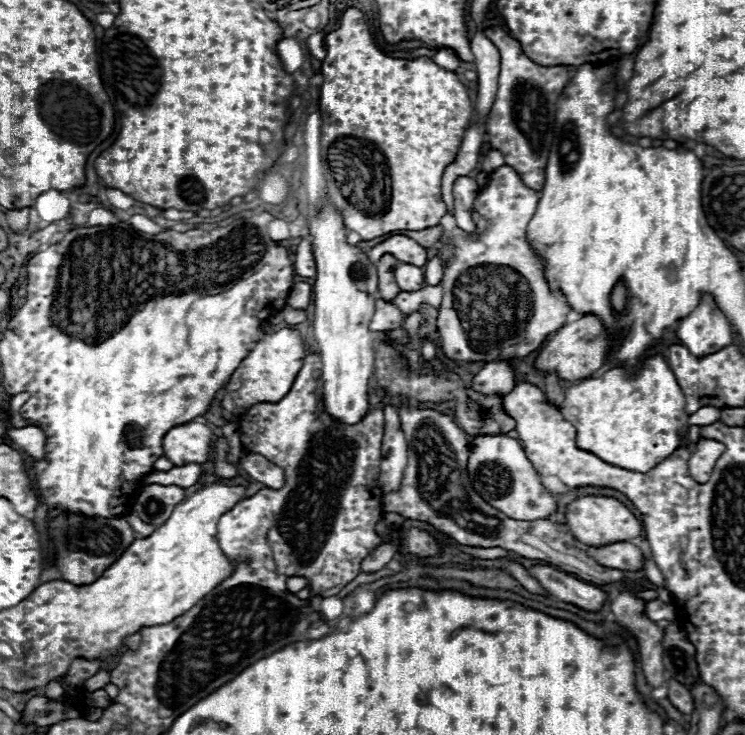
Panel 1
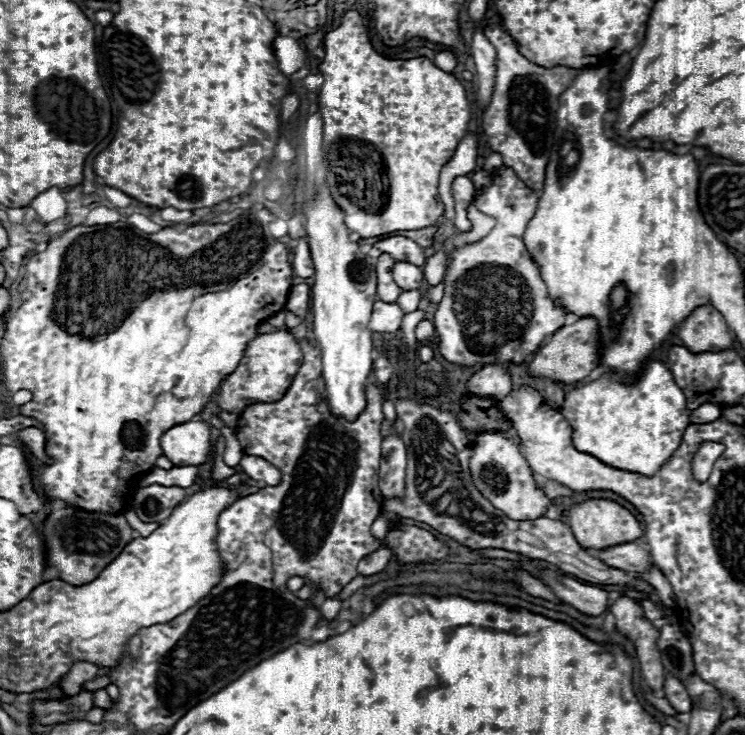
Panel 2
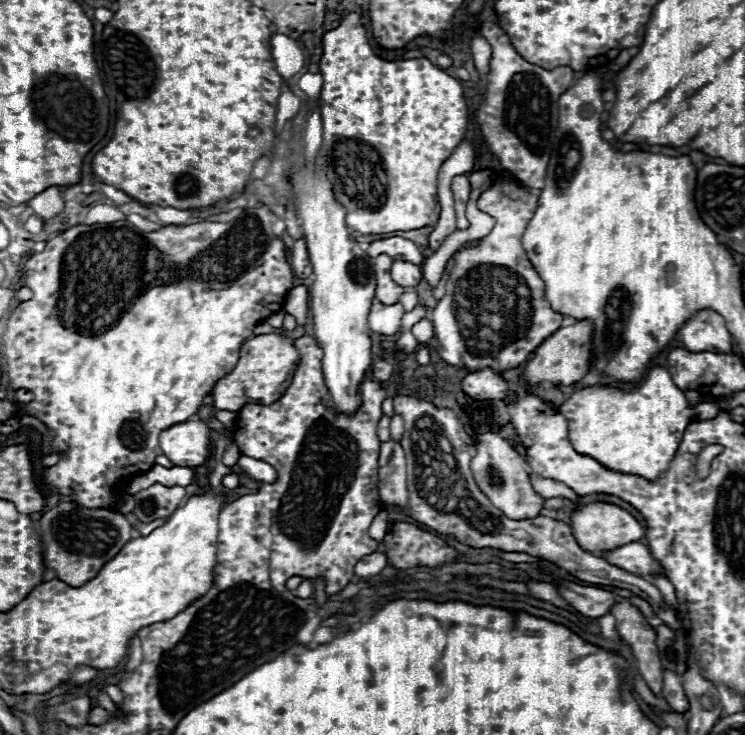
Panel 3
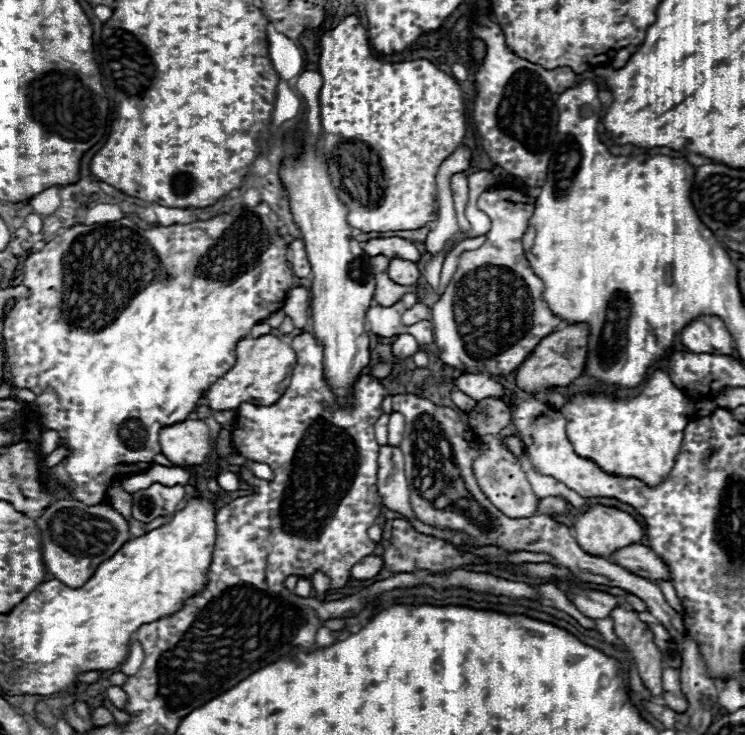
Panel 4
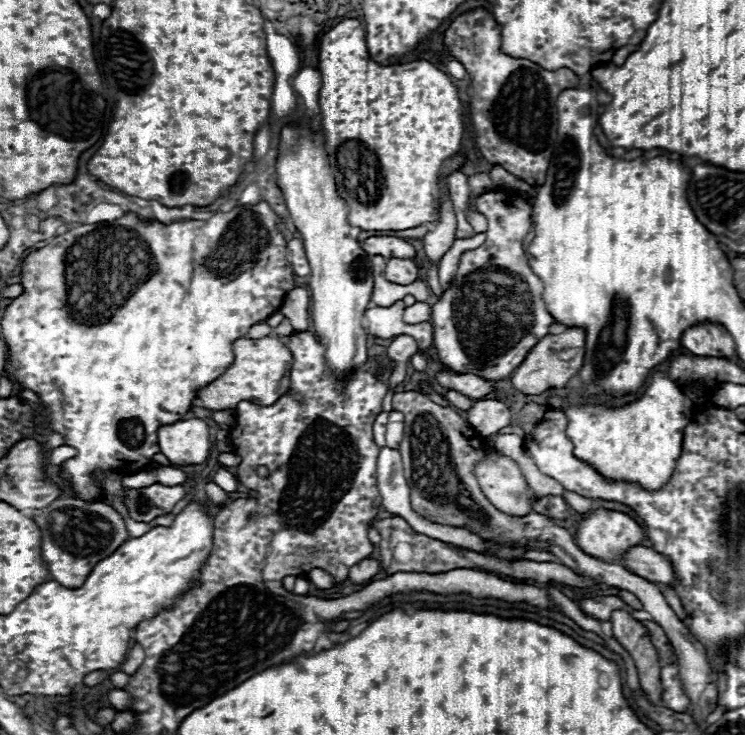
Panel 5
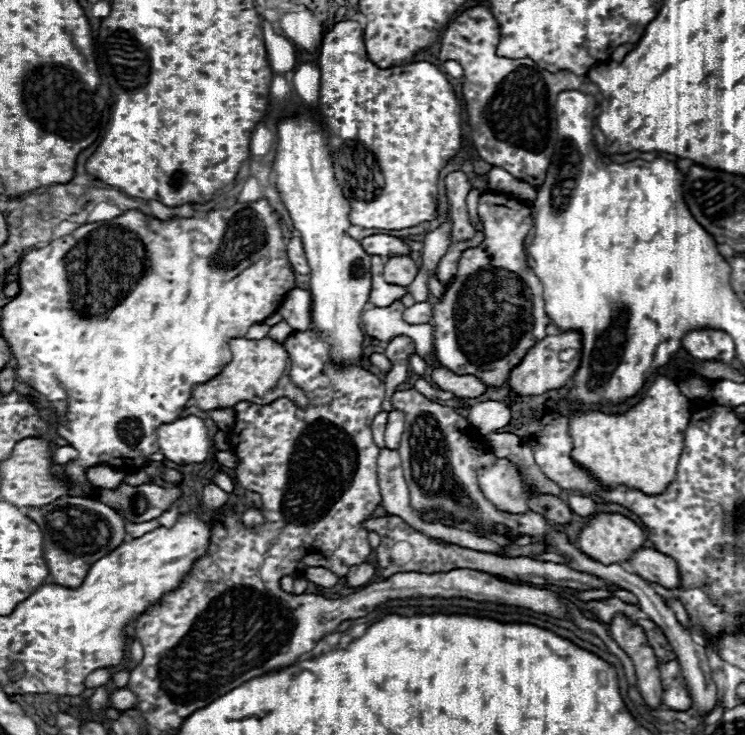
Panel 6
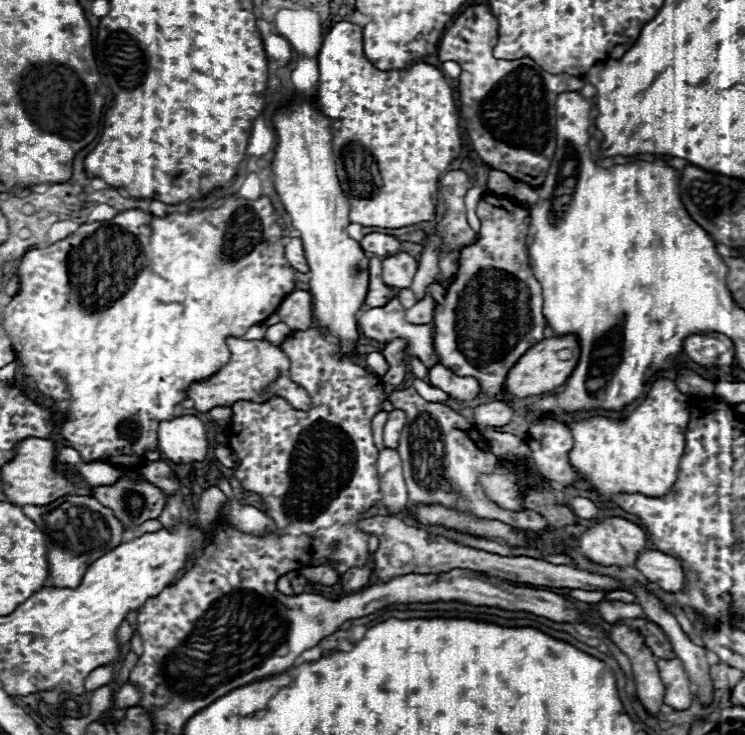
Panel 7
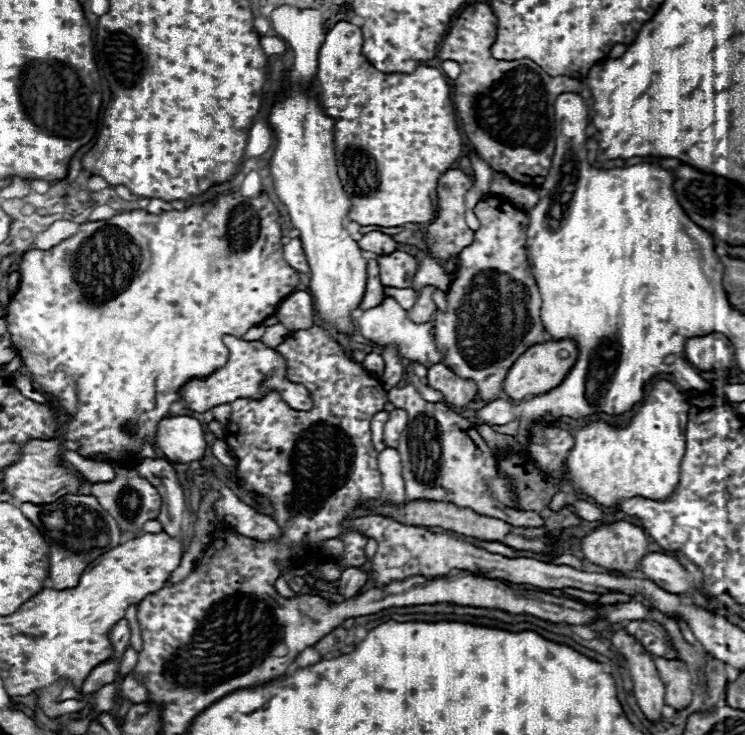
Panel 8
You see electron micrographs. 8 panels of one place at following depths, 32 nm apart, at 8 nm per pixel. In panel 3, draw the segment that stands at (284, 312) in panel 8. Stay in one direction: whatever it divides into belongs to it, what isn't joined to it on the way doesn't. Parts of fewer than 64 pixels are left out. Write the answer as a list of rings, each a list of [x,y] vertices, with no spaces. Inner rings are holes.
[[[294,286],[288,290],[286,302],[284,302],[284,312],[294,316],[298,326],[306,326],[308,322],[308,302],[310,302],[310,292],[306,286]]]

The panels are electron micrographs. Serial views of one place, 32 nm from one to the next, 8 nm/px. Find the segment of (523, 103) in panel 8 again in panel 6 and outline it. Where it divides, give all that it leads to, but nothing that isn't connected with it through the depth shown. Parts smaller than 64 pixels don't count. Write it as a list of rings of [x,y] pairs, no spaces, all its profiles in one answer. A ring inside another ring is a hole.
[[[474,6],[462,12],[442,34],[438,58],[456,60],[464,68],[464,110],[480,158],[530,186],[540,186],[556,148],[556,96],[564,90],[580,90],[584,82],[570,72],[546,72],[532,60],[498,58],[498,40],[500,30],[492,12],[486,6]]]

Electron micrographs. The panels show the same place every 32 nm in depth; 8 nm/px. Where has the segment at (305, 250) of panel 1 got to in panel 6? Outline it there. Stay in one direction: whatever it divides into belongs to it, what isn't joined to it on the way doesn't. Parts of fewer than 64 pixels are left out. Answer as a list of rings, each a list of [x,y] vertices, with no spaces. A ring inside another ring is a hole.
[[[290,238],[288,246],[286,246],[286,256],[288,256],[288,262],[290,262],[290,266],[294,268],[296,274],[308,274],[310,272],[300,238]]]

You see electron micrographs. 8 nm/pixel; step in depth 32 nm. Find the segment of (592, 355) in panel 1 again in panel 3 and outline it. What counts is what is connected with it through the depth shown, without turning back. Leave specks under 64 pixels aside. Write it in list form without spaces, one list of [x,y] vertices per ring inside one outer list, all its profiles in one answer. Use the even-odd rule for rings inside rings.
[[[582,320],[572,326],[556,330],[536,352],[530,360],[526,360],[522,370],[522,380],[526,382],[526,388],[534,388],[536,384],[550,382],[556,386],[570,386],[576,380],[584,378],[588,374],[588,362],[590,362],[590,340],[592,340],[592,322]]]

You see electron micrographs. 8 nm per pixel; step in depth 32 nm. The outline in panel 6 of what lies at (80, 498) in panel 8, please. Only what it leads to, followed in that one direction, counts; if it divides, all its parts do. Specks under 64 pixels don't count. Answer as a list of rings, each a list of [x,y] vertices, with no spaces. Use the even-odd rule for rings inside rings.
[[[60,496],[44,508],[28,508],[28,516],[40,526],[44,534],[44,558],[50,570],[50,578],[54,584],[64,588],[80,586],[88,568],[118,548],[126,536],[122,518],[96,498]]]

